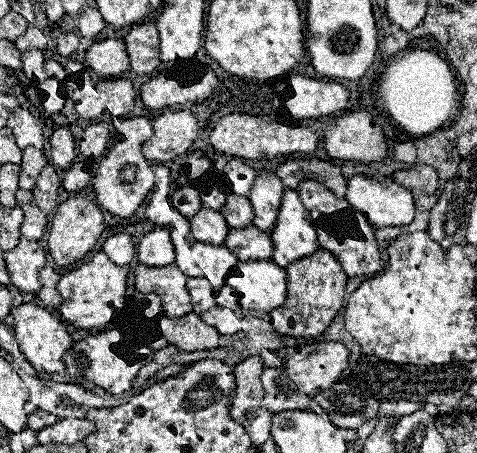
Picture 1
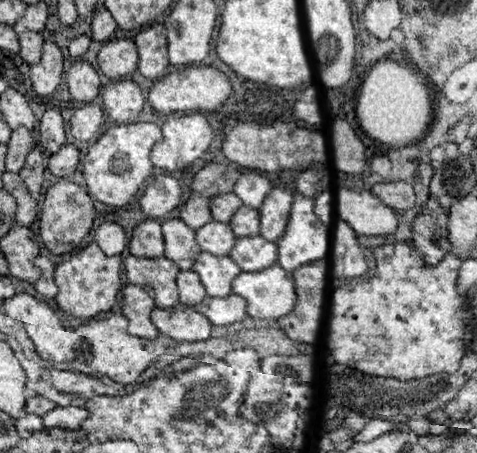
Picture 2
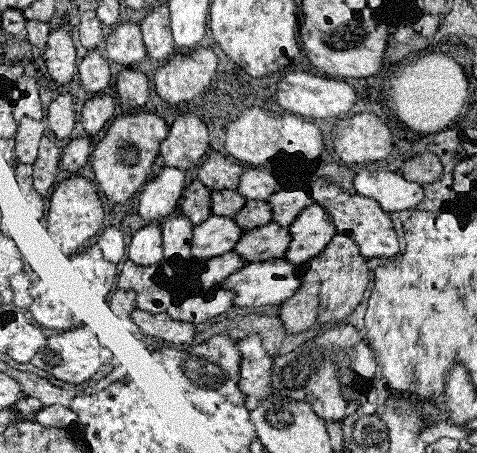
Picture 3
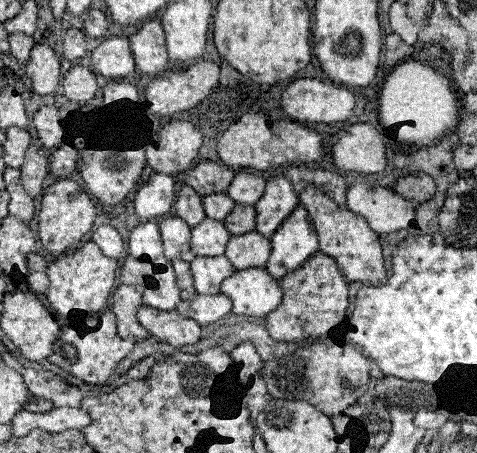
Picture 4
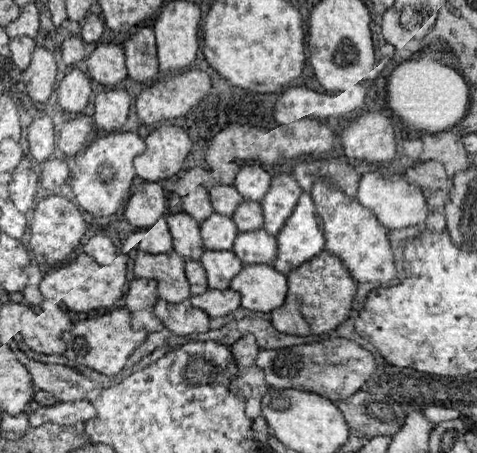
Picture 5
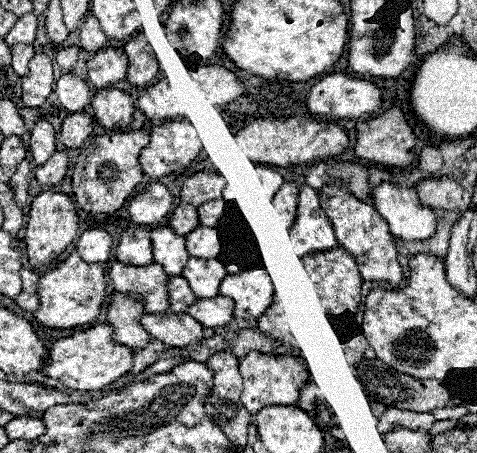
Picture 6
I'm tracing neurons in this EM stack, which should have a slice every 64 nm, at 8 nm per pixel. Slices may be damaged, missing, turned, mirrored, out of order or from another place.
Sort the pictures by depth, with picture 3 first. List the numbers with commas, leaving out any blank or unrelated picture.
3, 4, 5, 1, 2, 6

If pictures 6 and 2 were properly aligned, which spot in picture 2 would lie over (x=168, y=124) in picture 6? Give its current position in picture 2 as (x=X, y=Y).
(x=181, y=118)

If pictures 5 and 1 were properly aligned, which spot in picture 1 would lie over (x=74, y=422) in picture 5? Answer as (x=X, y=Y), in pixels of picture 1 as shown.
(x=78, y=442)

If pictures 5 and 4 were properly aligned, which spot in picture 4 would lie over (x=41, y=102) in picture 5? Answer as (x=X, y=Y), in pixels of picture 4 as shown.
(x=46, y=94)

